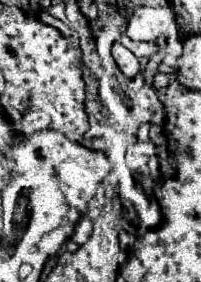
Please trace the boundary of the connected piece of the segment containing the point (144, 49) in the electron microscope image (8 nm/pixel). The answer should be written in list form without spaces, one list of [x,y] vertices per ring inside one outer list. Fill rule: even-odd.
[[[122,35],[118,41],[120,41],[124,47],[128,47],[138,59],[140,59],[140,57],[152,59],[154,53],[158,51],[158,45],[156,45],[156,43],[136,43],[136,41],[130,41],[126,35]]]

